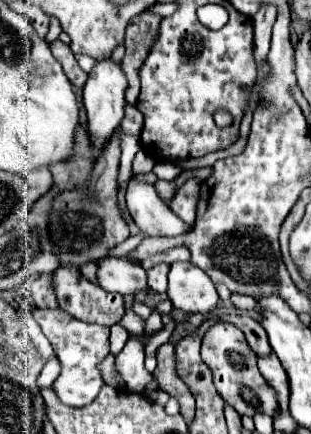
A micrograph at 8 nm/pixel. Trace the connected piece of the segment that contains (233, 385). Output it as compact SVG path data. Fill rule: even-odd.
M217 321L213 327L209 327L209 331L207 331L205 339L203 339L201 357L203 357L203 361L207 363L207 367L213 373L213 383L217 387L217 393L239 415L249 415L249 417L253 417L257 413L263 413L263 415L269 415L269 417L279 415L277 393L261 377L261 373L257 369L257 355L247 345L243 331L237 329L233 323Z

